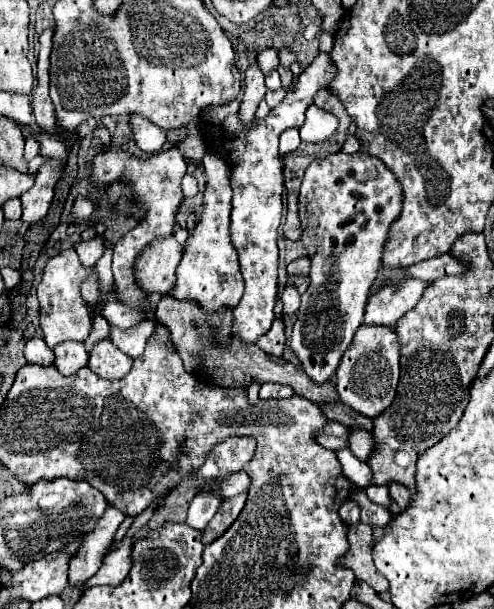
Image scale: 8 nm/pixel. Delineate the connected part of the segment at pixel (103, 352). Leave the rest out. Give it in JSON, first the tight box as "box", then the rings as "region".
{"box":[87,339,133,379],"region":[[[103,339],[89,353],[87,367],[103,379],[121,379],[131,369],[131,363],[133,359],[127,353],[119,351],[109,339]]]}

